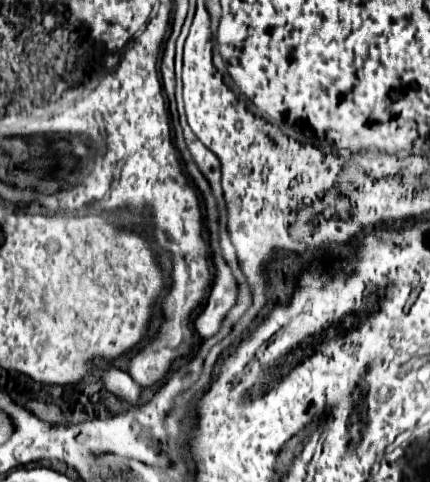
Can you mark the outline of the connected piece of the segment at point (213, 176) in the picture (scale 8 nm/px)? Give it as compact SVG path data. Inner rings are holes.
M182 124L182 128L184 128L186 144L188 144L188 148L190 148L190 152L192 152L194 160L196 160L198 168L200 168L202 174L210 180L212 190L214 190L214 196L216 196L216 200L218 200L218 206L222 208L222 206L224 206L224 196L222 196L222 184L220 184L220 176L222 176L222 174L220 174L220 160L218 160L218 156L216 156L214 152L210 152L210 150L196 138L196 134L190 130L190 126L184 126L184 124Z

